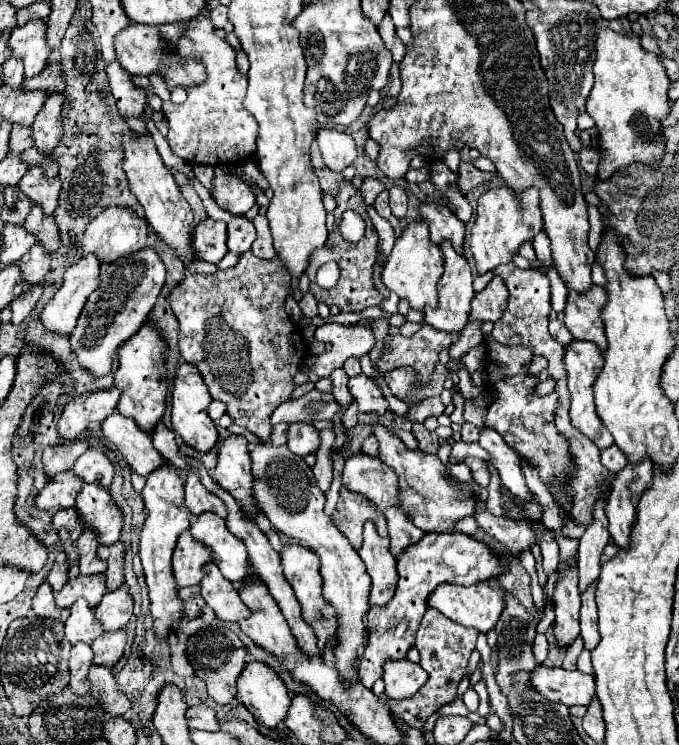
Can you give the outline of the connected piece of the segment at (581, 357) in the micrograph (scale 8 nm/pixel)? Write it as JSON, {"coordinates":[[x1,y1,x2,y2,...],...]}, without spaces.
{"coordinates":[[571,340,571,344,565,346,565,354,563,354,563,362,565,362,565,370,569,376,569,392,571,392,571,424,575,428,579,428,587,438,591,438,599,448,607,448,613,444,613,436,609,434,609,430,603,426,601,418,595,412,595,404,593,404,593,378,597,376,597,370,601,370,601,350,593,344,593,342,585,342,585,340]]}

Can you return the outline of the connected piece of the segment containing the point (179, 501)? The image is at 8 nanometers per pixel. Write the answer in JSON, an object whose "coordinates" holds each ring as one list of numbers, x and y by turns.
{"coordinates":[[165,462,157,470,147,476,147,484,141,492,145,502,145,524,141,530,141,564,145,570,149,598,151,598,151,614,155,620,155,632,159,638,167,638,173,630,173,624,183,616,183,602,177,596,177,584,171,570,171,554,173,546,183,530,189,528,191,514,183,504,183,482,173,464]]}

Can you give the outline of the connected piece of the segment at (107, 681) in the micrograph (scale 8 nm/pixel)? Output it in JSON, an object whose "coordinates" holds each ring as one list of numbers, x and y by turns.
{"coordinates":[[91,666,89,670,89,682,91,682,91,694,97,698,105,712,111,716,123,716,129,710,129,700,121,694,113,674,105,666]]}

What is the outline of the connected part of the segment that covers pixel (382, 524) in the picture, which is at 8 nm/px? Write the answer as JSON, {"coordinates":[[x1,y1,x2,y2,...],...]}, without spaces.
{"coordinates":[[343,486,337,502,337,510,333,514,333,522,349,538,355,550,359,550,361,546,361,532,367,520,375,522,381,536,387,536,387,522,381,510,377,510,375,506,369,506,369,500,365,496,349,492]]}

